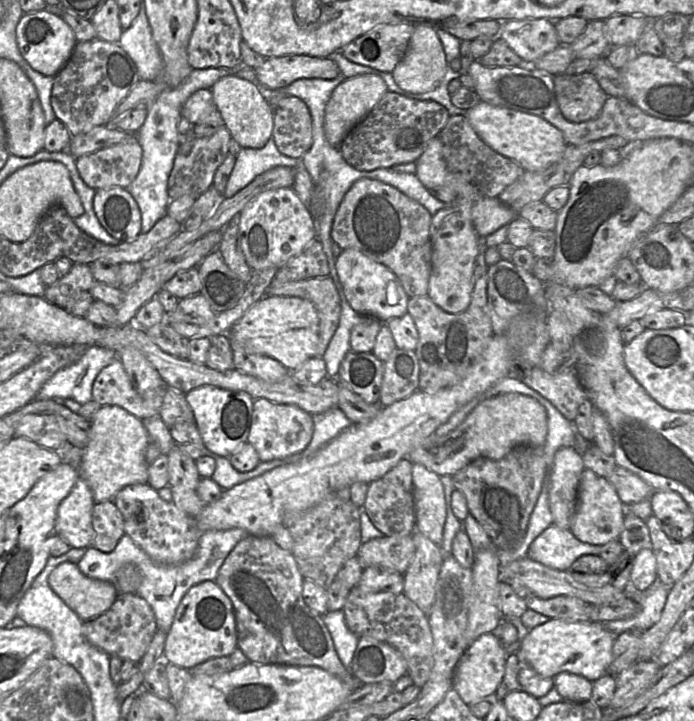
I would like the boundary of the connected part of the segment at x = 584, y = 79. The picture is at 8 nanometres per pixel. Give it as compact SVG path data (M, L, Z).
M591 72L553 77L556 100L562 115L581 123L596 118L608 96Z

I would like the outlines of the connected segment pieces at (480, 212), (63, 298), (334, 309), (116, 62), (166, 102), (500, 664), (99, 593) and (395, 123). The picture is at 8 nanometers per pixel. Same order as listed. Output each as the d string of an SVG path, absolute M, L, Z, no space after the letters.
M498 197L481 198L474 203L471 211L472 224L479 237L486 237L500 227L509 225L517 216Z
M73 263L70 271L45 288L45 299L65 309L75 294L89 291L94 284L89 264Z
M331 277L285 283L272 280L265 295L299 297L309 300L314 305L319 318L320 335L316 357L323 357L338 327L341 313L340 296Z
M99 39L77 42L73 52L54 78L51 105L56 118L63 122L72 136L96 126L105 126L114 109L141 80L137 67L118 44Z
M244 64L233 68L193 69L179 85L165 90L149 104L146 119L135 133L142 147L142 165L135 180L125 188L138 204L141 213L141 233L147 233L159 219L167 214L168 204L171 200L168 194L168 179L183 137L177 130L177 125L182 117L183 104L197 90L211 89L220 78L231 74L248 80L257 87L266 87L259 82L255 69Z
M495 633L482 634L470 645L459 660L453 677L453 689L471 705L482 699L492 699L500 685L506 666L507 649Z
M72 562L54 568L48 584L84 622L107 611L119 595L113 582L90 578Z
M388 91L368 115L351 129L339 148L348 164L363 171L416 162L450 117L448 110L435 101L411 99Z

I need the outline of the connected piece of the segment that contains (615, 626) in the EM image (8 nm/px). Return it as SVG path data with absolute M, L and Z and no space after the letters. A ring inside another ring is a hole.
M656 581L643 592L634 592L632 598L640 610L629 619L604 623L605 627L616 635L625 631L642 633L651 628L661 617L671 586Z

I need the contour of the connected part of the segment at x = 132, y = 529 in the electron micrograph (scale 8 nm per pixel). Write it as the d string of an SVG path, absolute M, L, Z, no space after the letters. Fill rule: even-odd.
M148 484L127 485L112 501L123 516L125 533L152 559L162 564L177 565L194 557L203 532L198 528L194 517L180 510L173 502L163 500L156 489Z

